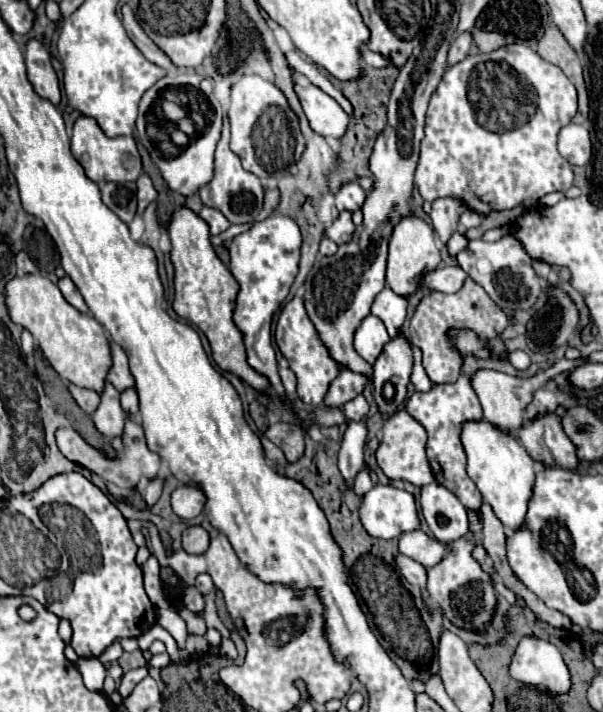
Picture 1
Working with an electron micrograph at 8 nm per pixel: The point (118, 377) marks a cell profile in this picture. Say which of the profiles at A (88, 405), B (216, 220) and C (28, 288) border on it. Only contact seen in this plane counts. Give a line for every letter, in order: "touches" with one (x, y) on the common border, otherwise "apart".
A: apart
B: apart
C: touches (111, 359)

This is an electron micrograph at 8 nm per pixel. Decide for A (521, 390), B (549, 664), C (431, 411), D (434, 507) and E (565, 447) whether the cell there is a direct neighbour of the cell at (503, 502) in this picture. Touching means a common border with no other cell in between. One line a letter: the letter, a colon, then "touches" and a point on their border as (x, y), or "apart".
A: touches (497, 425)
B: apart
C: touches (466, 456)
D: apart
E: touches (525, 449)

